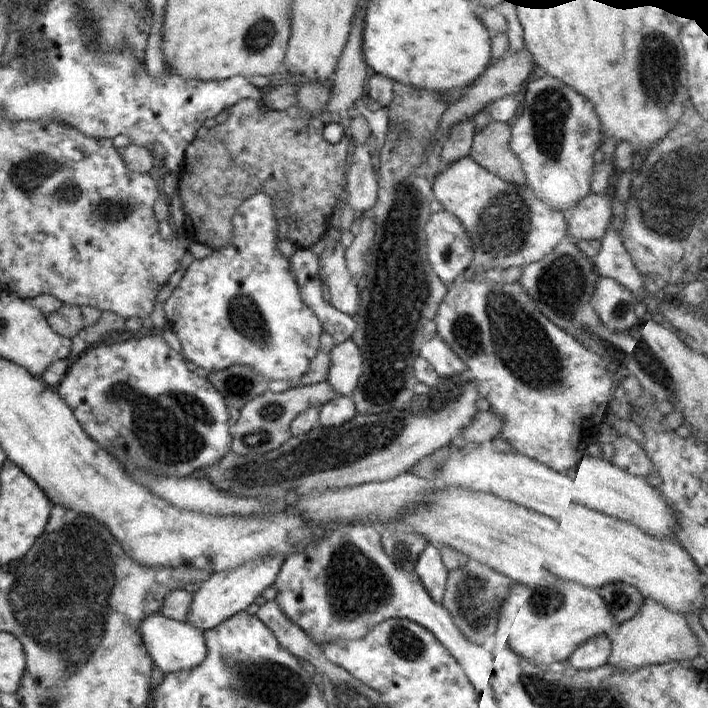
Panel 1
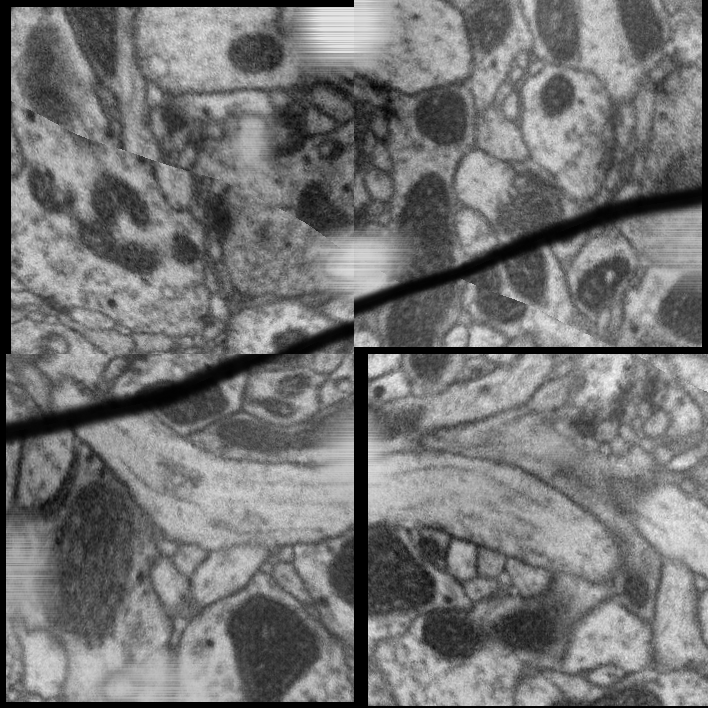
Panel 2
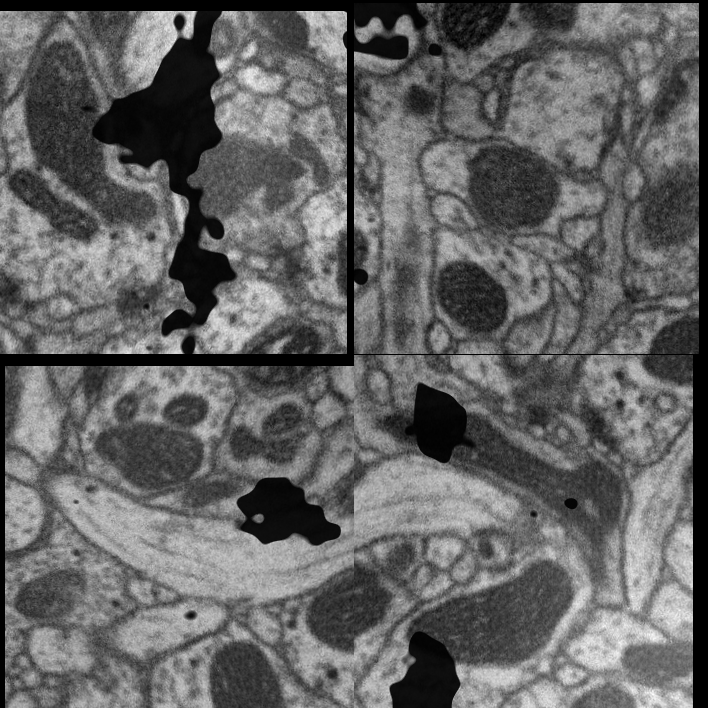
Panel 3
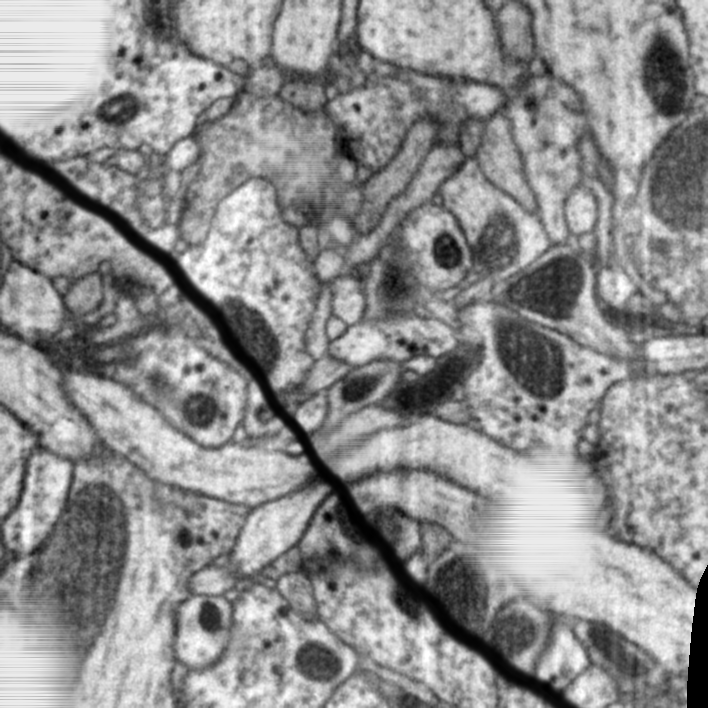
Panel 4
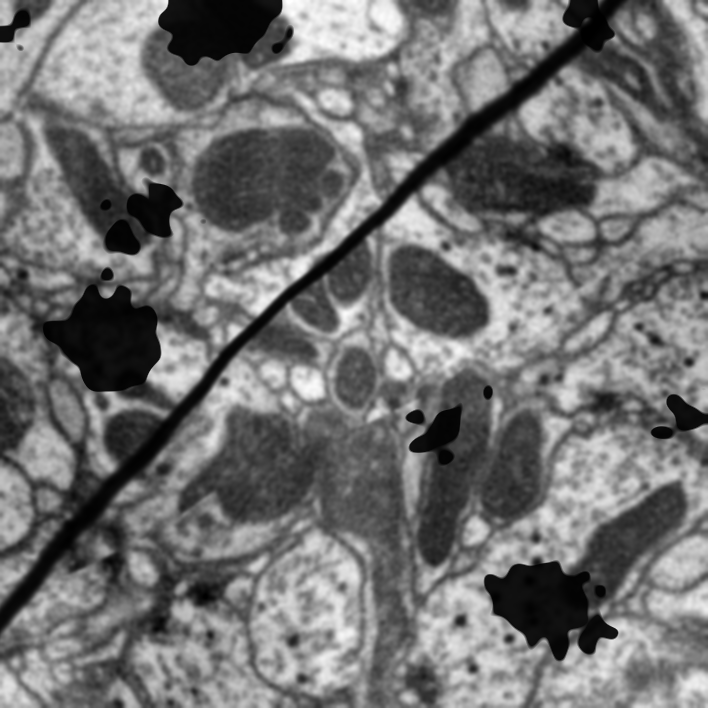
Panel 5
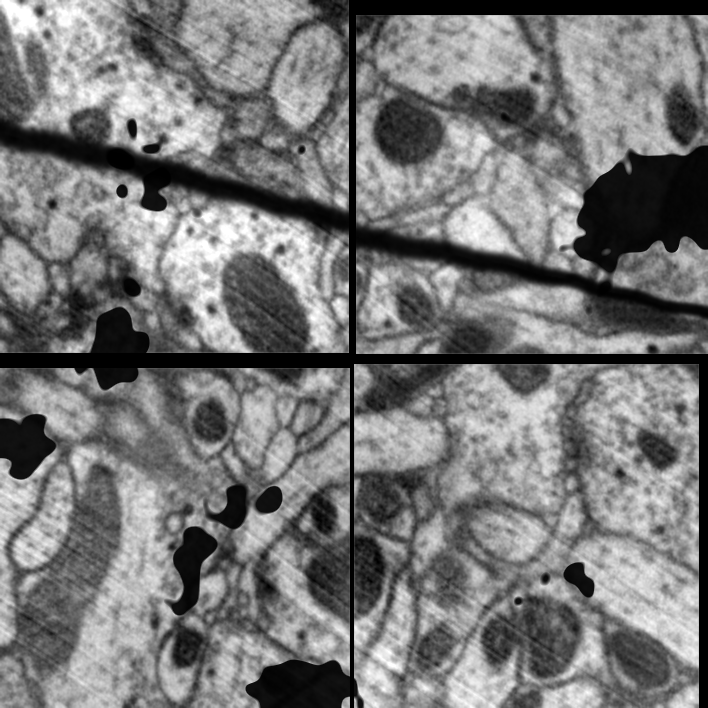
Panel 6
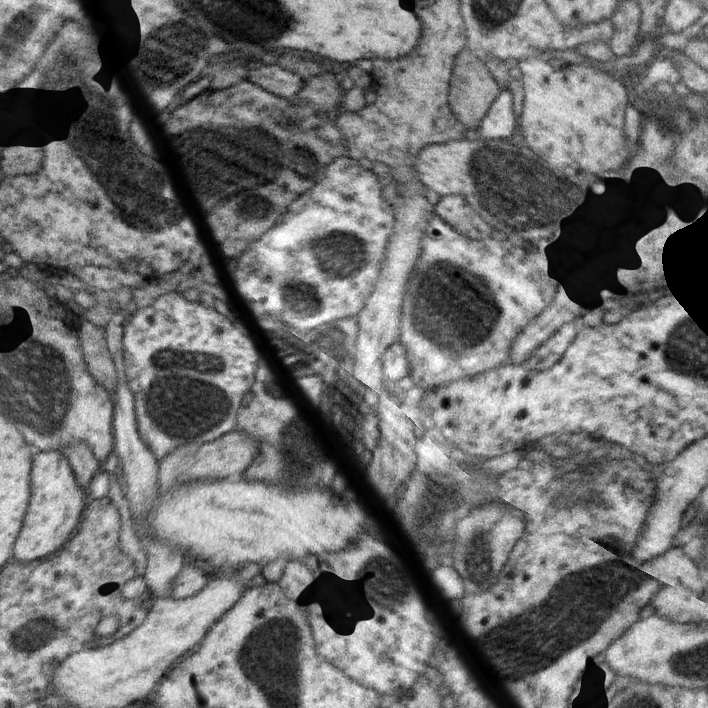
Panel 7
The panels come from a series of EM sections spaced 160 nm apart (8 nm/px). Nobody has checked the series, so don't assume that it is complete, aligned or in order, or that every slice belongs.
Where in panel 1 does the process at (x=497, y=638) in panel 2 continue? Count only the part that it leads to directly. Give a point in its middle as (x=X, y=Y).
(x=420, y=680)

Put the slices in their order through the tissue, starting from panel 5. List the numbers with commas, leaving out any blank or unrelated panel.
5, 7, 3, 2, 1, 4, 6

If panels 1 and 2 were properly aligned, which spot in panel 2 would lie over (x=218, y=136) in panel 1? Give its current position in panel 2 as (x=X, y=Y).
(x=225, y=156)

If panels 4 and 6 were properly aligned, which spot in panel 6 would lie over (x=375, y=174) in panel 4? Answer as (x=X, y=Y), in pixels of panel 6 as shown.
(x=373, y=212)

